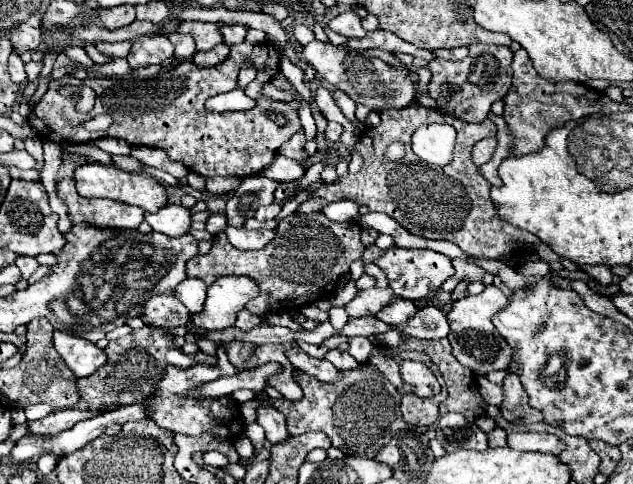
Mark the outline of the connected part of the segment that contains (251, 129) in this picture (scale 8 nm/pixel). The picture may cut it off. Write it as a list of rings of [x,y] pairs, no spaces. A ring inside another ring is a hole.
[[[242,42],[232,48],[230,56],[212,68],[198,68],[194,62],[180,62],[168,74],[160,74],[152,80],[132,80],[132,78],[58,78],[48,84],[46,94],[42,100],[32,108],[28,122],[30,124],[50,124],[52,128],[34,128],[46,140],[58,144],[84,144],[94,142],[98,138],[122,138],[132,146],[148,146],[148,148],[162,148],[172,160],[186,164],[190,170],[202,176],[250,176],[258,174],[264,166],[274,160],[276,150],[300,128],[300,120],[294,108],[284,102],[264,100],[260,90],[262,84],[270,82],[274,74],[280,70],[280,54],[274,50],[272,44],[248,44]],[[250,60],[256,68],[256,78],[246,86],[246,96],[254,98],[258,104],[252,110],[244,112],[208,112],[204,102],[216,94],[234,90],[238,86],[238,72],[242,62]],[[64,84],[86,84],[96,92],[96,106],[88,114],[80,114],[70,108],[70,98],[58,92]],[[60,110],[66,110],[68,118],[80,122],[94,118],[96,114],[110,114],[112,126],[104,132],[90,134],[86,130],[72,130],[70,138],[70,124],[60,118]],[[268,112],[276,116],[284,116],[286,124],[278,126],[268,118]]]

